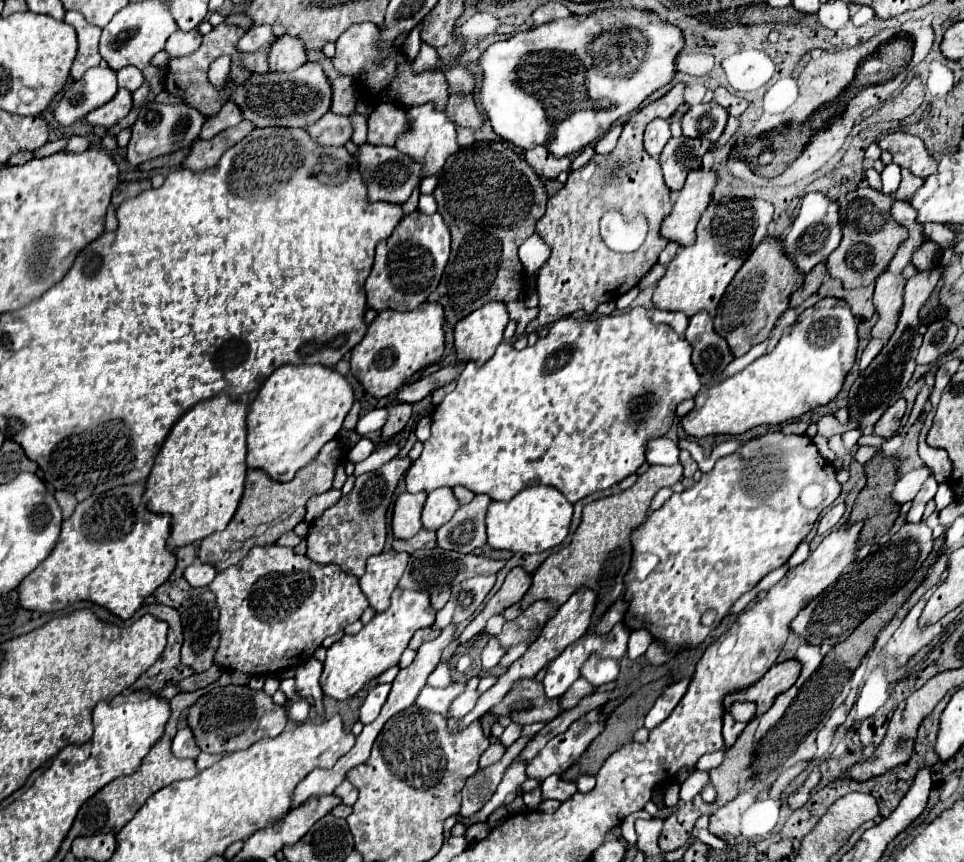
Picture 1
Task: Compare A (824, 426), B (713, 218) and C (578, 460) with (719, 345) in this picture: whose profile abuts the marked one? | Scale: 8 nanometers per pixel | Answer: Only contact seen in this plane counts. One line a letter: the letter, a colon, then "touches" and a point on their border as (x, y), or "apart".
A: apart
B: touches (703, 310)
C: touches (691, 358)

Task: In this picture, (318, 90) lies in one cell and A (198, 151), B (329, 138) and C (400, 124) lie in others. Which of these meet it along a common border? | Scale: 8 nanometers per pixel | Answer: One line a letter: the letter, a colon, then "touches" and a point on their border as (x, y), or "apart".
A: touches (251, 121)
B: touches (316, 120)
C: apart

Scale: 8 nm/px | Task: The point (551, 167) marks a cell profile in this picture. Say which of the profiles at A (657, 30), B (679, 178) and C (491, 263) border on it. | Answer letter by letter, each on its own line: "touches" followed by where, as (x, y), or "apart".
A: touches (547, 150)
B: apart
C: touches (531, 166)

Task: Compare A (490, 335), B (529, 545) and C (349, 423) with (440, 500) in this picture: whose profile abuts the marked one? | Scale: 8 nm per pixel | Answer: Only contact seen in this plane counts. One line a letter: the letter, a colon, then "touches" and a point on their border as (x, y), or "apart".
A: apart
B: apart
C: apart

